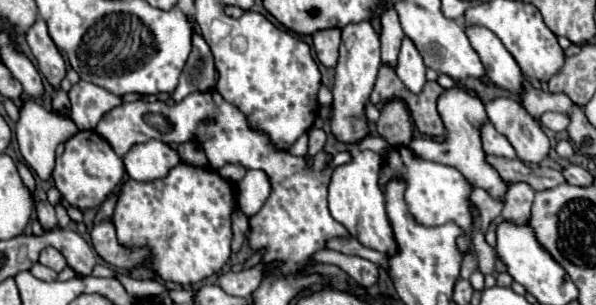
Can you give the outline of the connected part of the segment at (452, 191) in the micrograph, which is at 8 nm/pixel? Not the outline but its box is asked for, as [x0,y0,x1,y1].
[380,147,472,253]

